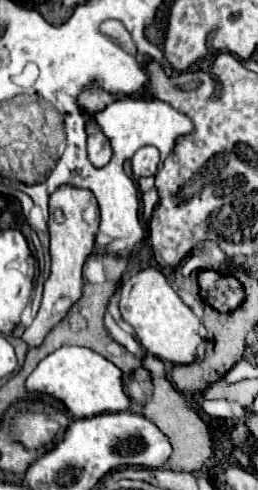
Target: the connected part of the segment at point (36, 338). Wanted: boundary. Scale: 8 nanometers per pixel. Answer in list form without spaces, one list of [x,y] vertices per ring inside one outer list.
[[[69,185],[59,187],[51,199],[49,209],[61,209],[65,215],[63,223],[57,223],[51,215],[49,219],[49,235],[51,235],[51,275],[45,281],[43,289],[43,301],[39,307],[39,313],[31,327],[25,329],[23,341],[29,347],[37,347],[43,343],[45,335],[67,315],[67,311],[73,307],[73,303],[79,301],[81,289],[83,289],[83,265],[87,257],[95,249],[95,235],[99,229],[99,207],[93,193],[87,189],[69,189]]]

